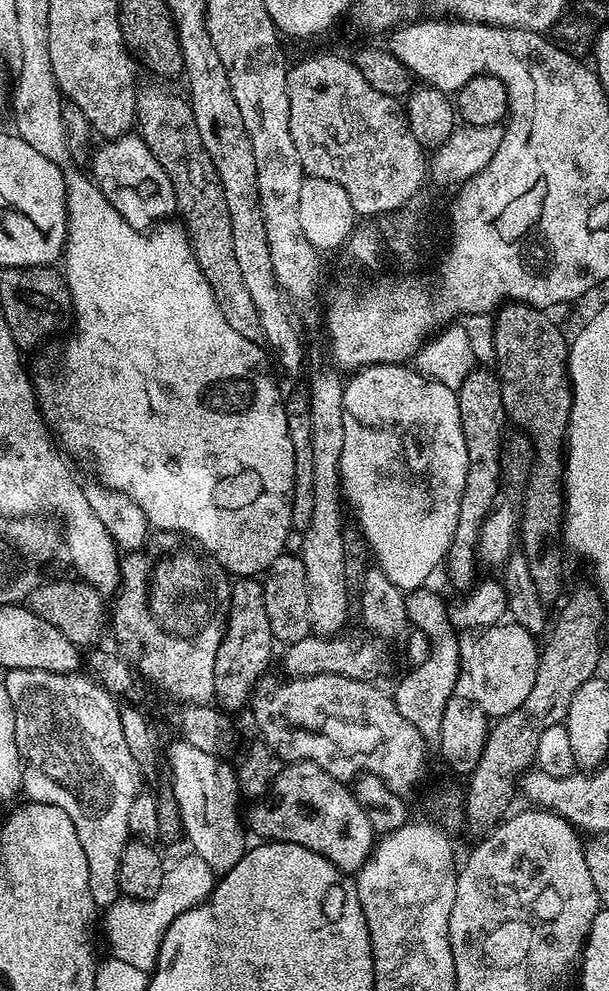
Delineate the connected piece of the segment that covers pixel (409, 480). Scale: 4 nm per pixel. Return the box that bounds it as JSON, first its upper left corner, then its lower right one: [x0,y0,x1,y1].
[340,363,466,594]

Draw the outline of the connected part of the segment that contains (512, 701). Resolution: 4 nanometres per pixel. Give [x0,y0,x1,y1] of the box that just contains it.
[466,622,540,718]

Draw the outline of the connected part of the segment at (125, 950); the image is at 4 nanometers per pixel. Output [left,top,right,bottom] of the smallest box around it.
[102,854,217,973]

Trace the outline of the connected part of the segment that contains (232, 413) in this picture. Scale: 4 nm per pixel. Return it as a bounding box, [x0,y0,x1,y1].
[34,164,296,578]

